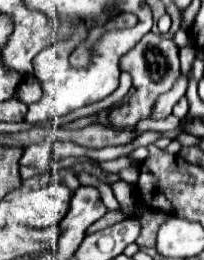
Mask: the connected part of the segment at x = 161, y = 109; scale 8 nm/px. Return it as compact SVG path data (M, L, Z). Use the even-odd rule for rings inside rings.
M180 76L180 80L174 84L174 88L172 88L170 92L162 94L162 96L156 100L152 118L164 118L164 116L172 114L172 106L186 94L186 88L188 88L188 82L186 82L184 76Z

